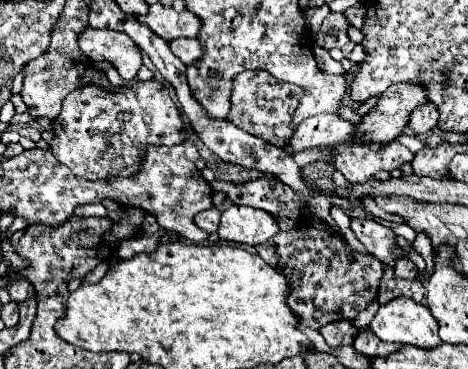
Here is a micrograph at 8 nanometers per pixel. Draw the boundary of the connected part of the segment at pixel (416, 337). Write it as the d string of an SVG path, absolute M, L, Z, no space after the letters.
M397 297L381 305L371 321L371 331L387 341L433 349L441 343L439 323L425 305L413 303L409 297Z

